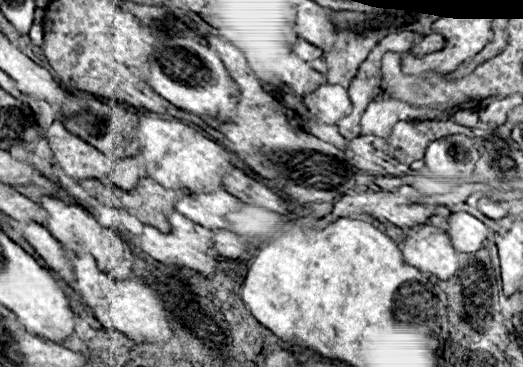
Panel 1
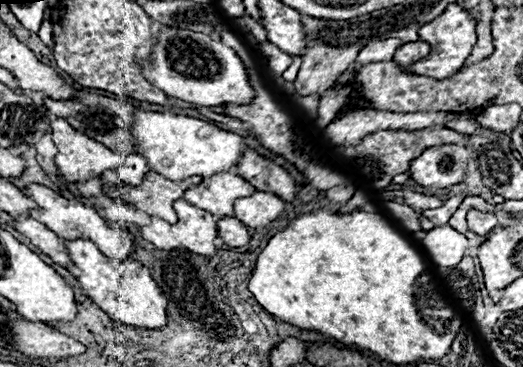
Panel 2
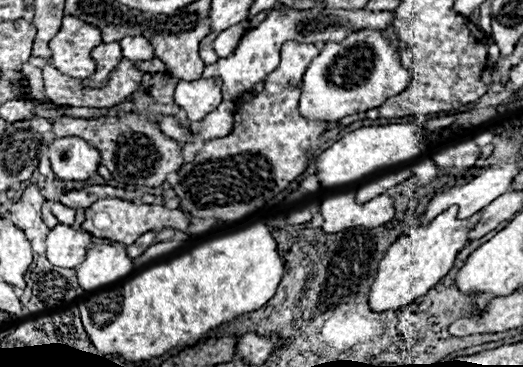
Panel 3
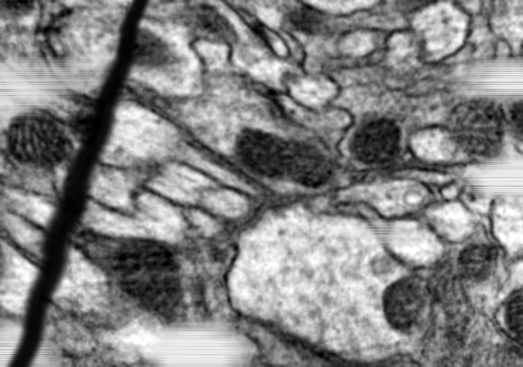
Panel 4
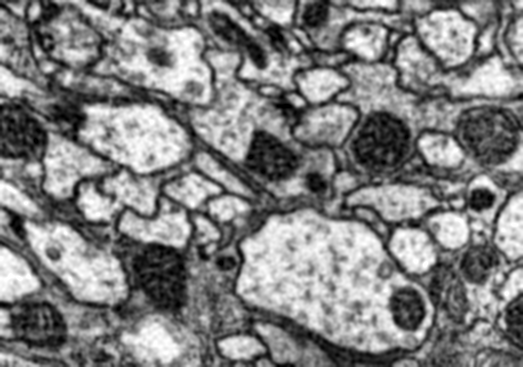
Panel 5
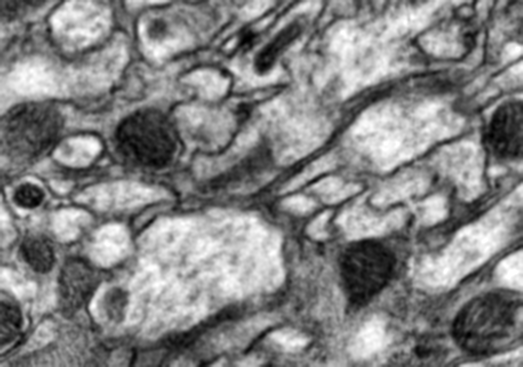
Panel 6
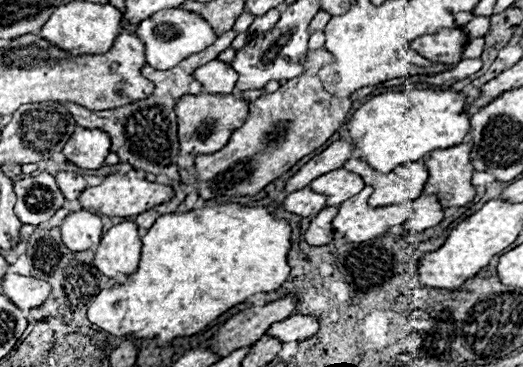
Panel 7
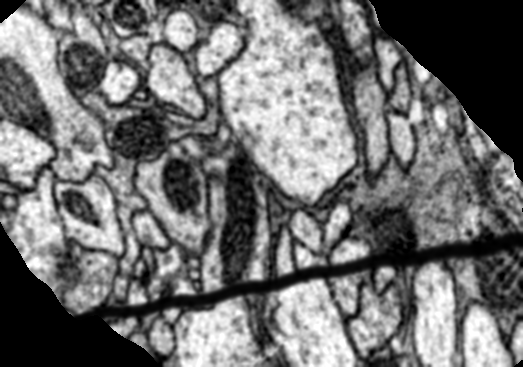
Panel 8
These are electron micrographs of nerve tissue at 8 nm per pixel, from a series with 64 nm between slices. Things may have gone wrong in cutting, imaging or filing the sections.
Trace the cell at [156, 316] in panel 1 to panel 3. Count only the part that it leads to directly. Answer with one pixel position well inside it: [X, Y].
[416, 262]

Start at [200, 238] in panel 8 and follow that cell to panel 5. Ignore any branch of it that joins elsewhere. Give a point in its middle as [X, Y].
[327, 125]

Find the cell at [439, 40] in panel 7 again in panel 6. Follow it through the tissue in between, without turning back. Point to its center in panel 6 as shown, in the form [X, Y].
[452, 40]

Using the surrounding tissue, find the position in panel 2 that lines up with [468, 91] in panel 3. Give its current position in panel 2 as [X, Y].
[71, 66]

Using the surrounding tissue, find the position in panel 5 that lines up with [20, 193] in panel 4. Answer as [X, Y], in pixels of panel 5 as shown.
[0, 183]

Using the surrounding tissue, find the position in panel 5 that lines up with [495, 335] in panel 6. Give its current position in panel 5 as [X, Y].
[22, 339]

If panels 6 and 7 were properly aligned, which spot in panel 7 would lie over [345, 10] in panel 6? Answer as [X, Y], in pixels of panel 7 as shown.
[341, 8]

